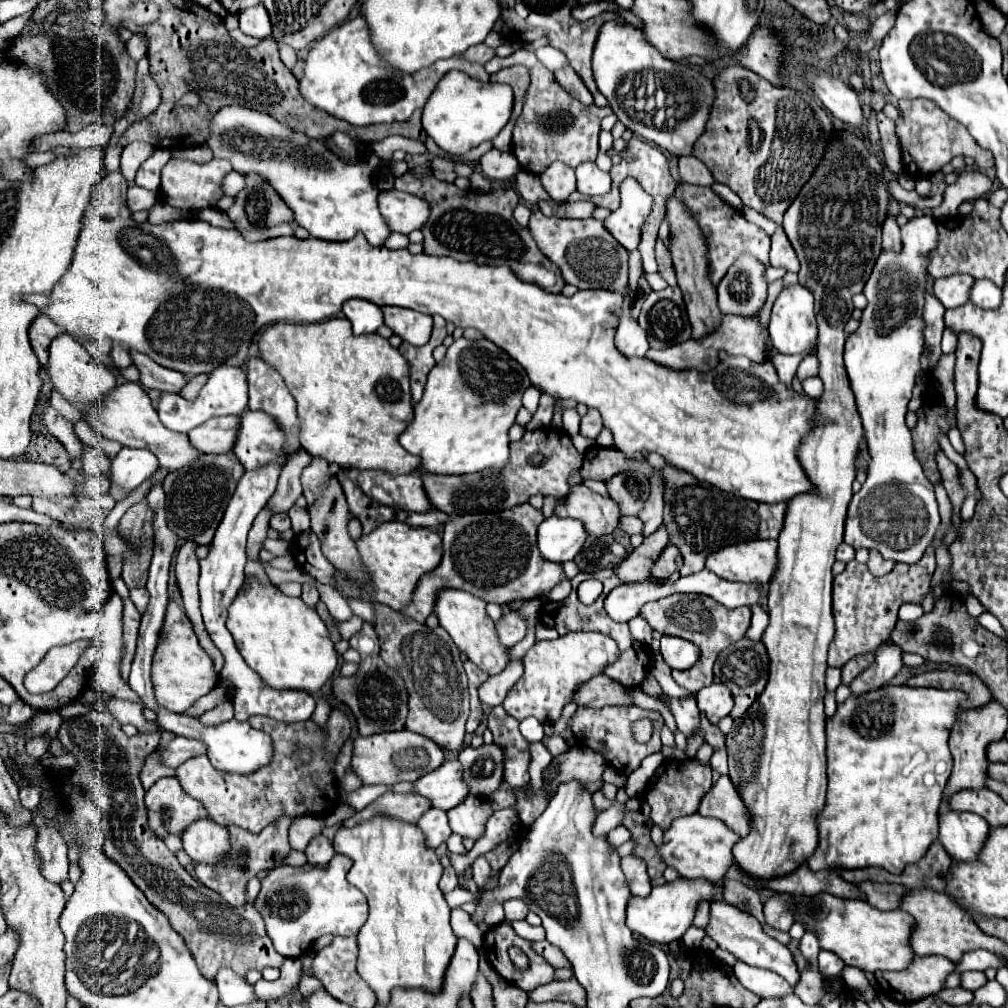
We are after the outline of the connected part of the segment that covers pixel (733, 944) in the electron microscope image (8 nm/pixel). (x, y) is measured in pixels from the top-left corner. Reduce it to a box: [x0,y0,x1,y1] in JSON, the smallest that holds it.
[705,900,799,986]

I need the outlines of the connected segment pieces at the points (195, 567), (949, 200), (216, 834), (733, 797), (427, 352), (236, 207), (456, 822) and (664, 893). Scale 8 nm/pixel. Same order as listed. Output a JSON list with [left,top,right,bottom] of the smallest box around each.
[[177,542,223,672],[933,170,993,220],[183,818,231,862],[699,776,751,836],[399,328,447,402],[227,174,293,230],[447,796,493,840],[627,878,717,944]]

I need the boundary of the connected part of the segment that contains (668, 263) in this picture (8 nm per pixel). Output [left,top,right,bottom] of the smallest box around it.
[655,238,677,287]

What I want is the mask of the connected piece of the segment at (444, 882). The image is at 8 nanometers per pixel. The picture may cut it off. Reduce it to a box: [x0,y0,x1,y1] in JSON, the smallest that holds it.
[439,866,457,894]

